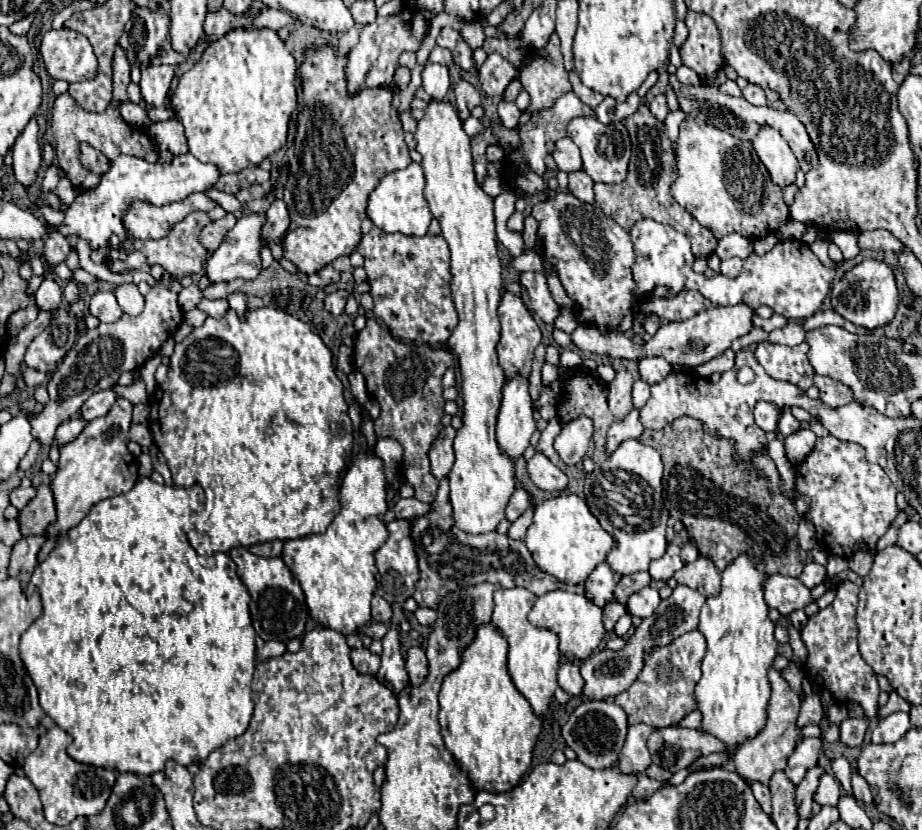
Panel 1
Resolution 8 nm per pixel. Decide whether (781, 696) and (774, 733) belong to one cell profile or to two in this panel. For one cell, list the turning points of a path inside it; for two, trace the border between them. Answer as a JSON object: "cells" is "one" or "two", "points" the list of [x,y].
{"cells":"one","points":[[775,716]]}

